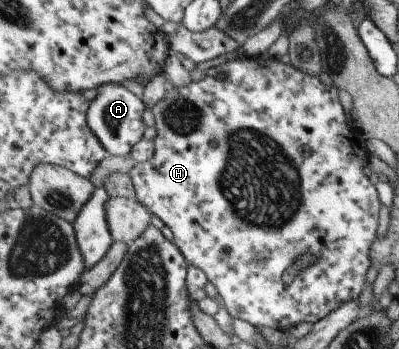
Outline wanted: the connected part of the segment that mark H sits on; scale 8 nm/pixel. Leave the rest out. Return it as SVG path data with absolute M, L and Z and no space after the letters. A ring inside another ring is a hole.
M239 53L236 58L208 69L205 78L199 82L192 82L186 87L169 88L151 112L155 118L155 155L150 161L137 162L130 173L136 189L136 199L172 231L173 242L185 254L190 264L205 272L232 317L252 325L272 327L285 332L300 323L318 323L348 301L358 301L360 293L364 291L370 265L373 265L370 255L373 252L373 243L377 240L380 197L374 185L374 177L364 173L364 167L369 165L370 157L366 148L367 138L344 111L336 86L322 83L318 77L312 77L296 69L294 65L284 64L276 58L246 57ZM220 73L224 74L223 81L216 79ZM304 255L312 255L318 261L302 269L294 283L286 282L285 274L294 265L294 261Z

